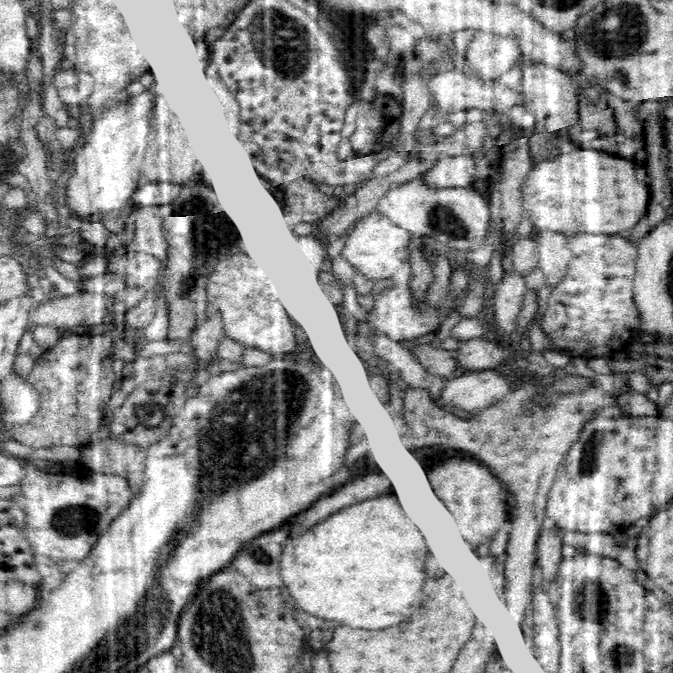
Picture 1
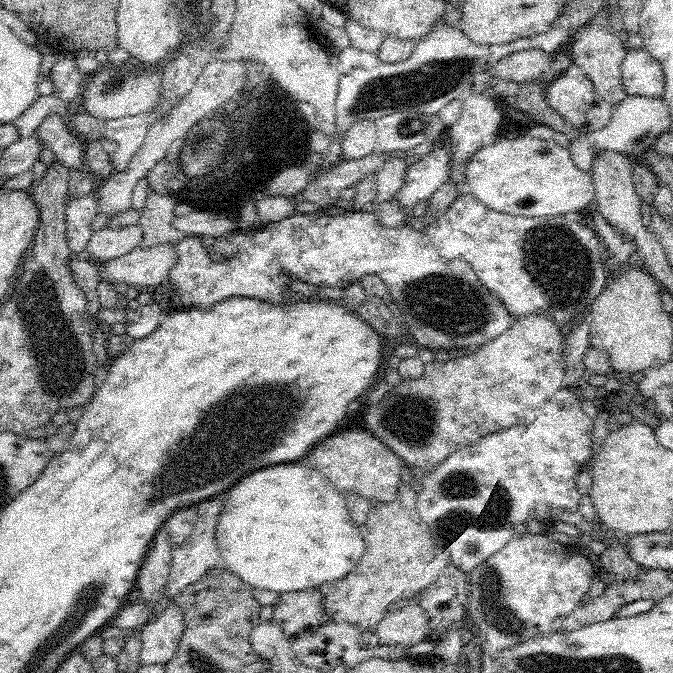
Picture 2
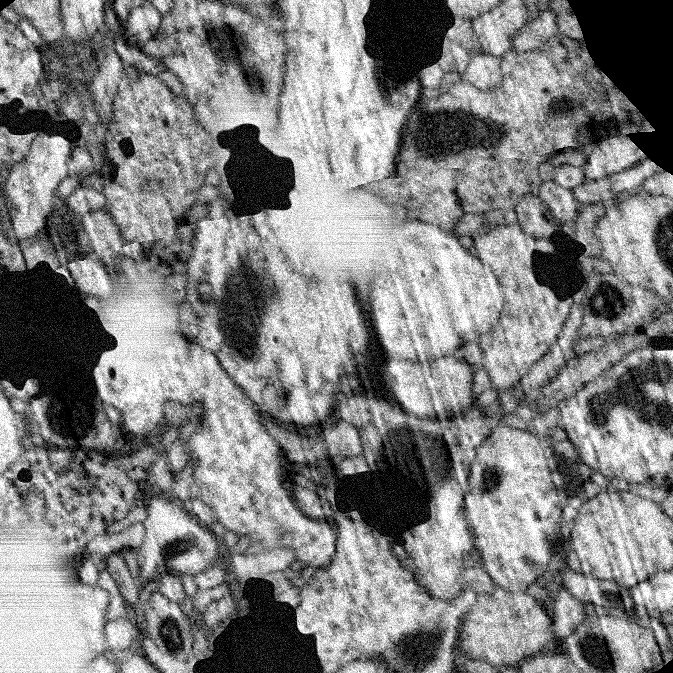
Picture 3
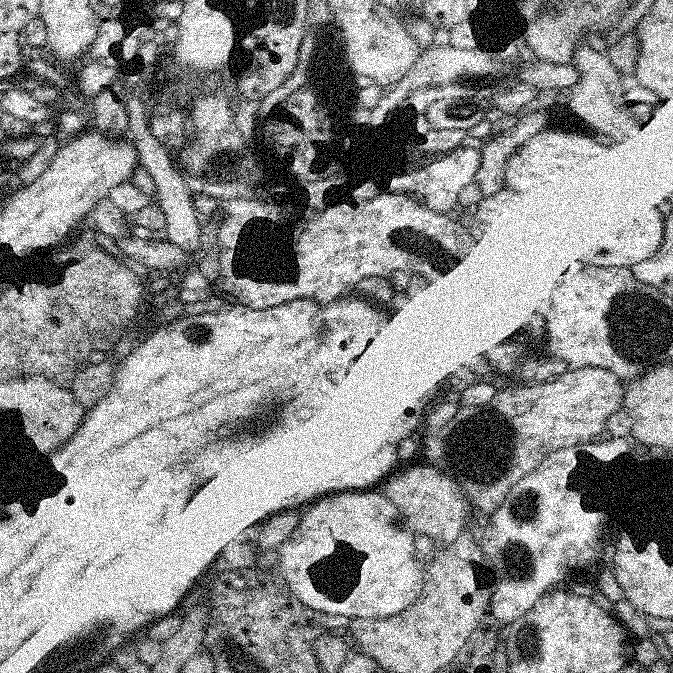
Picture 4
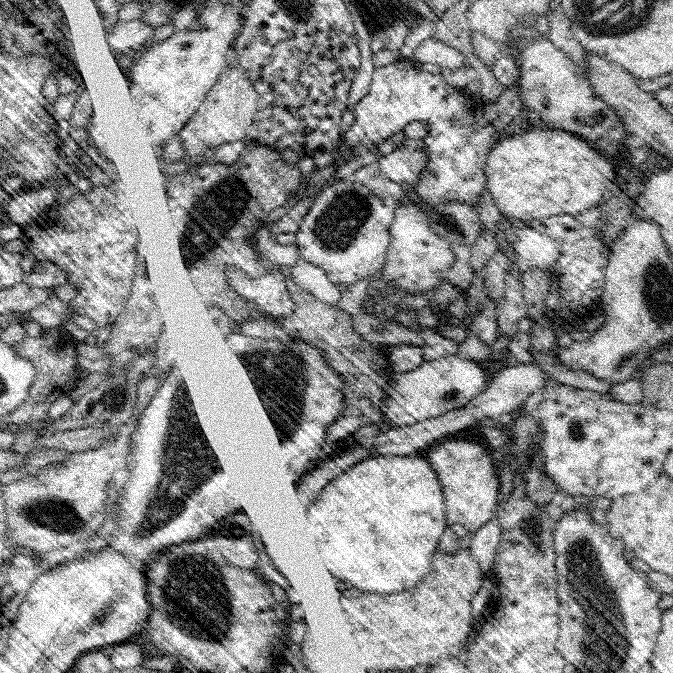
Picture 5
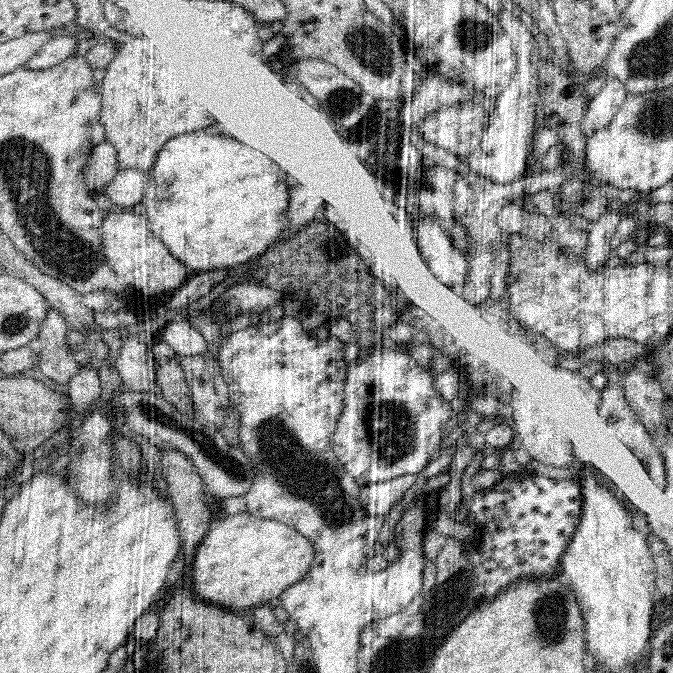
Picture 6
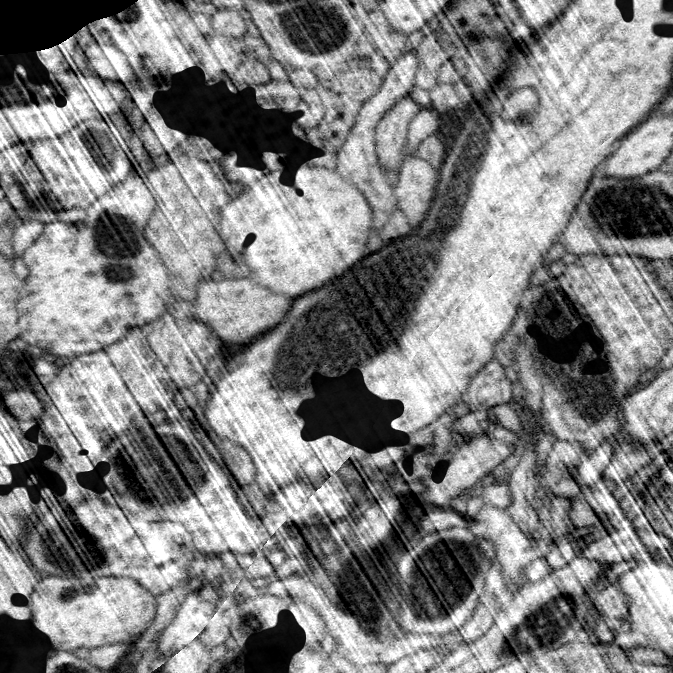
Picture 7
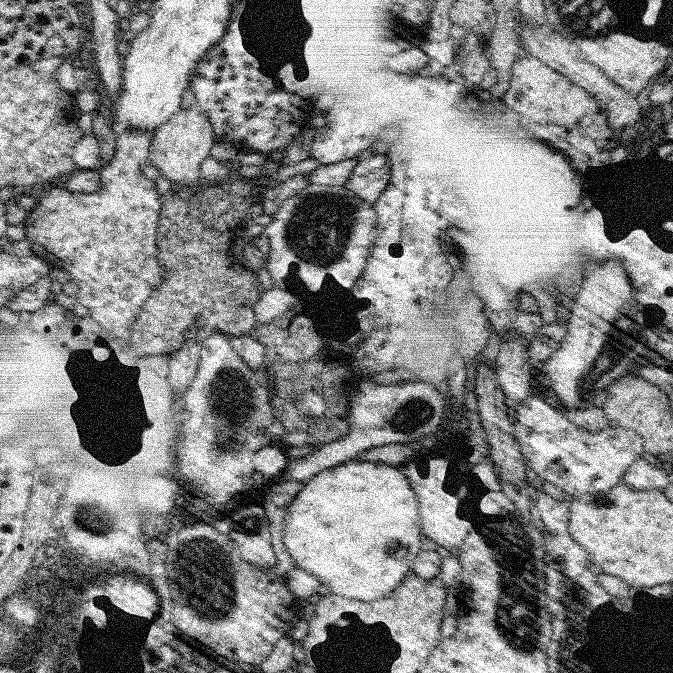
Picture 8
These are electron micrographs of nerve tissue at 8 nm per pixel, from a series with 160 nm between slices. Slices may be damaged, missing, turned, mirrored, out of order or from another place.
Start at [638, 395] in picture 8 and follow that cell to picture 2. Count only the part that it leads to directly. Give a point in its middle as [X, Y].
[628, 321]

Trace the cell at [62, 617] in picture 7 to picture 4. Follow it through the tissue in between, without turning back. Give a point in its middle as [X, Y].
[558, 168]

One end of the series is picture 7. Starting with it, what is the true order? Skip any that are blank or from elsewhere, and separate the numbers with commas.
7, 2, 4, 3, 1, 5, 8, 6

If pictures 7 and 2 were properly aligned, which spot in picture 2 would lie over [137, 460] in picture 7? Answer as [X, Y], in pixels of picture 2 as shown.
[478, 321]

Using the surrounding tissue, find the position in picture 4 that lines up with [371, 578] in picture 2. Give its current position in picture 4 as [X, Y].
[430, 609]

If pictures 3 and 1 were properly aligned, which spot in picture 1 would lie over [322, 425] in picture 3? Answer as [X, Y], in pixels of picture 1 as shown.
[427, 382]

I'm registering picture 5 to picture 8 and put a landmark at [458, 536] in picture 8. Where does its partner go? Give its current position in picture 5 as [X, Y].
[485, 525]

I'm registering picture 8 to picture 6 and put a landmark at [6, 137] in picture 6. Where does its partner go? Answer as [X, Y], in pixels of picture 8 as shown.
[522, 671]

